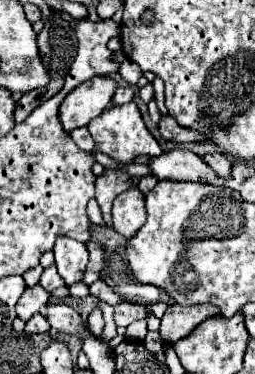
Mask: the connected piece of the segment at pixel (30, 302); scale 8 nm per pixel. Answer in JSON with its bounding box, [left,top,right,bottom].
[16,285,50,321]

